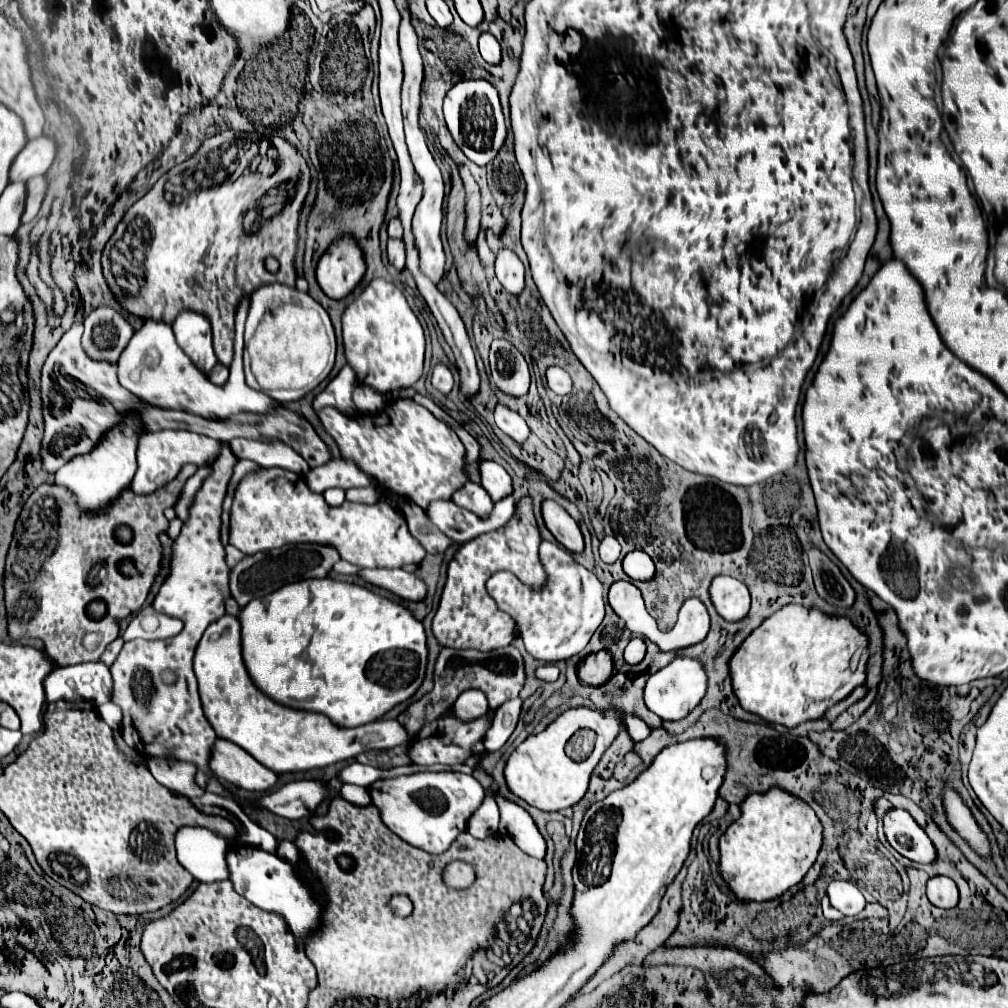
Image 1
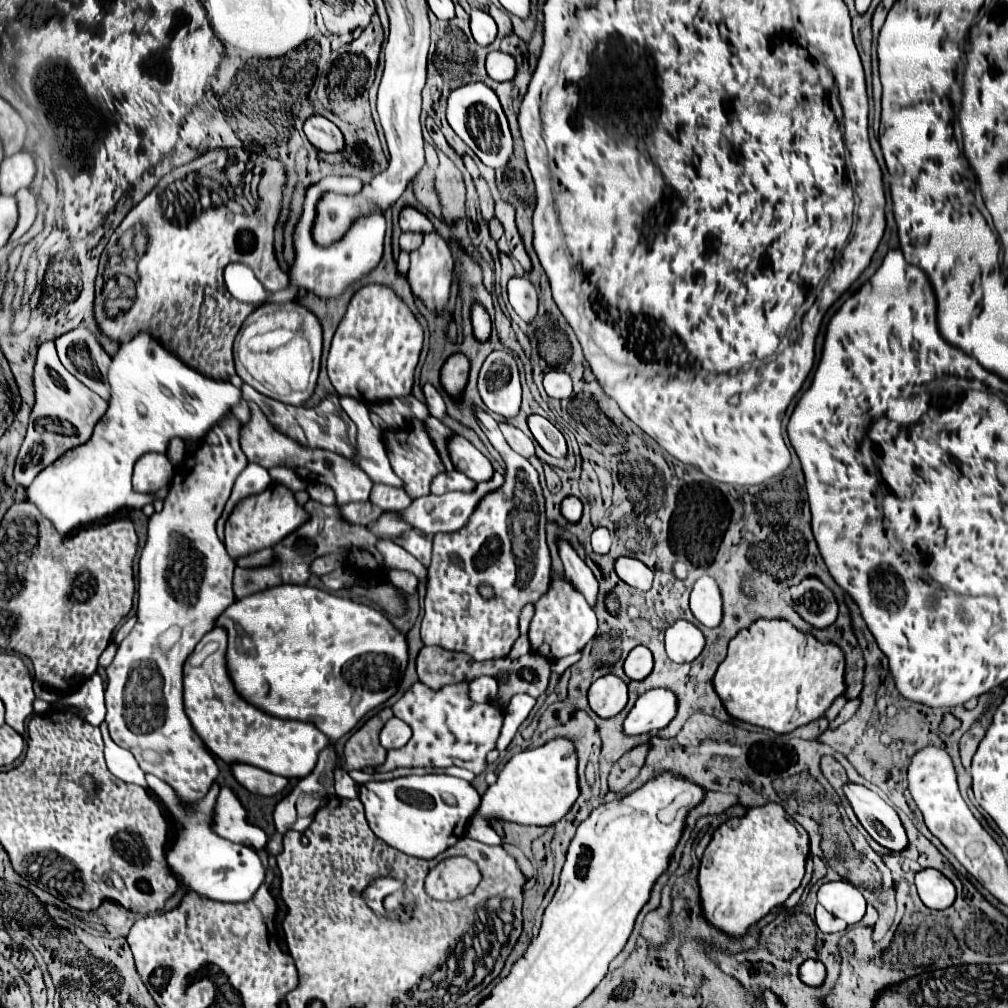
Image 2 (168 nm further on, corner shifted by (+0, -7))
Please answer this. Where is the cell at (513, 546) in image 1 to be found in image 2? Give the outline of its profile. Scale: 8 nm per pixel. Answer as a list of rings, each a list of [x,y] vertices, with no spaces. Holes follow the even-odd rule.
[[[477,410],[477,420],[493,448],[505,462],[505,482],[501,488],[493,490],[493,494],[485,494],[485,500],[481,500],[481,506],[477,506],[473,518],[469,518],[469,526],[465,526],[465,530],[457,530],[457,534],[437,534],[437,538],[433,538],[433,560],[429,566],[425,614],[421,620],[421,640],[423,644],[437,644],[447,650],[465,652],[475,660],[493,660],[505,658],[513,642],[519,638],[521,608],[529,602],[537,602],[547,592],[551,580],[551,556],[545,542],[545,498],[537,470],[529,464],[529,460],[509,448],[493,416]],[[513,512],[517,512],[517,552],[511,530],[515,524]],[[481,584],[493,588],[493,598],[479,596]]]

